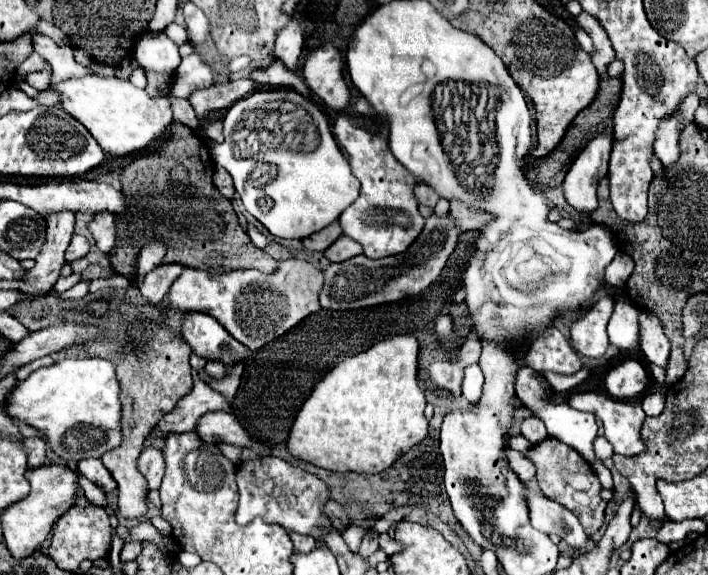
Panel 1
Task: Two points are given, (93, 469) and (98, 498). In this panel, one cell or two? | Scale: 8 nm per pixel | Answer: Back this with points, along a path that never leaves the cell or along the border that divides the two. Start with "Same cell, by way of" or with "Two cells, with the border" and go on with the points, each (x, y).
Two cells, with the border (76, 471), (81, 472), (83, 476), (87, 477), (106, 493)

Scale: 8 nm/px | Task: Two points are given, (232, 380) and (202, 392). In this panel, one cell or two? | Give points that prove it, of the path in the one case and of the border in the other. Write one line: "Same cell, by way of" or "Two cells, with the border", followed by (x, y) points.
Two cells, with the border (199, 373), (201, 380), (208, 382), (209, 386), (212, 386), (216, 391), (220, 391), (221, 394), (224, 394), (231, 400)

